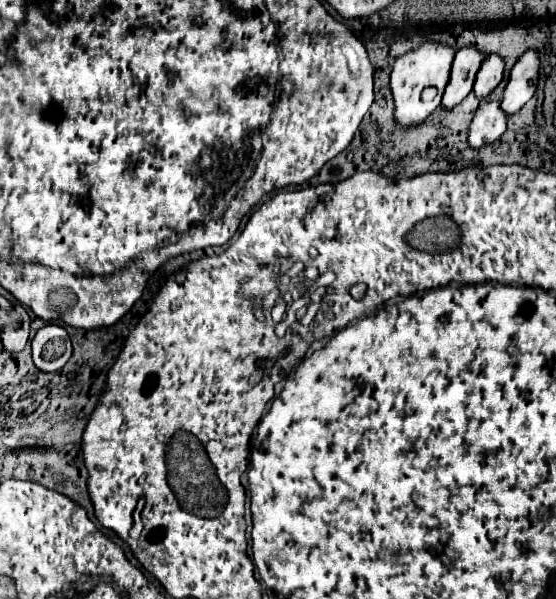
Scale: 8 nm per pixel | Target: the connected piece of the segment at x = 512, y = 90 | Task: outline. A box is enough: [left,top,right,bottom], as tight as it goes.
[501,50,539,116]

